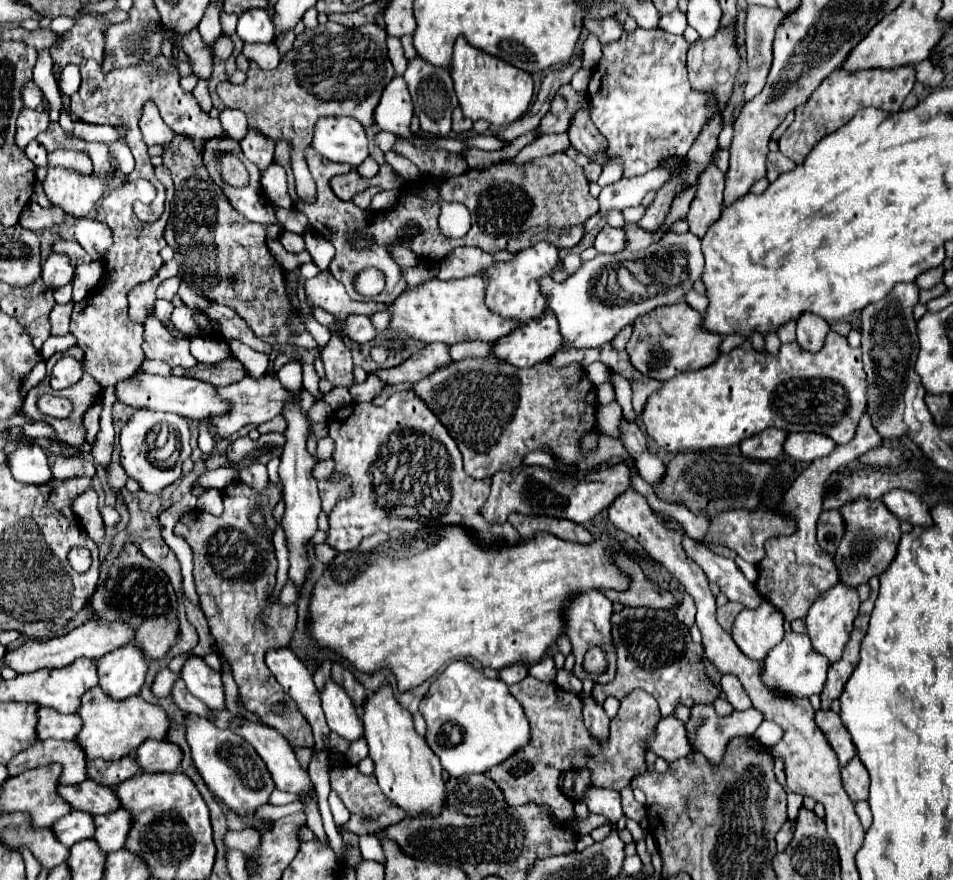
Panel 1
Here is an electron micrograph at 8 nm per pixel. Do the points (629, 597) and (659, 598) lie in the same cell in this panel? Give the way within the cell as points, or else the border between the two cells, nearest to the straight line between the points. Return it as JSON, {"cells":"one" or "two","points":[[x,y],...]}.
{"cells":"one","points":[[644,598]]}

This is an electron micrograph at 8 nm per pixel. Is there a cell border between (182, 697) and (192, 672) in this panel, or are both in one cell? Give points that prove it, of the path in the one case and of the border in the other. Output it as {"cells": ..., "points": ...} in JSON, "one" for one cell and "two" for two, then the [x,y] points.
{"cells":"two","points":[[181,679],[187,685],[187,690],[193,696],[202,700],[212,710]]}

